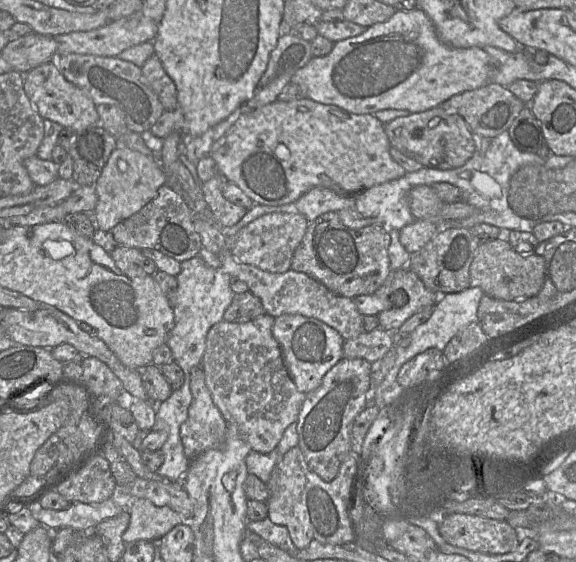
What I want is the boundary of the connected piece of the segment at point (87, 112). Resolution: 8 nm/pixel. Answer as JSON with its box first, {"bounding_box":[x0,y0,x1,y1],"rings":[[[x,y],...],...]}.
{"bounding_box":[24,61,100,133],"rings":[[[55,61],[41,64],[27,72],[24,75],[24,91],[43,120],[58,123],[75,133],[100,124],[97,105],[84,90],[64,78]]]}

